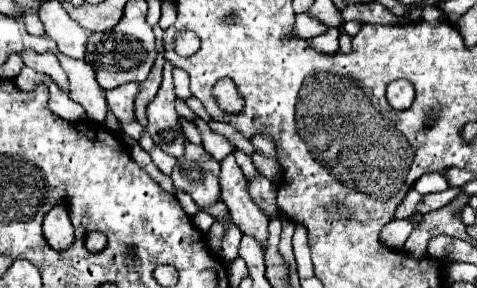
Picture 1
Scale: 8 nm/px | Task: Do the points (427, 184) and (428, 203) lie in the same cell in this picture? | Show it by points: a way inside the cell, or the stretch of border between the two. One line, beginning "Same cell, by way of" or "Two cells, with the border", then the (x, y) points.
Two cells, with the border (423, 196), (430, 193), (445, 191), (449, 187)

